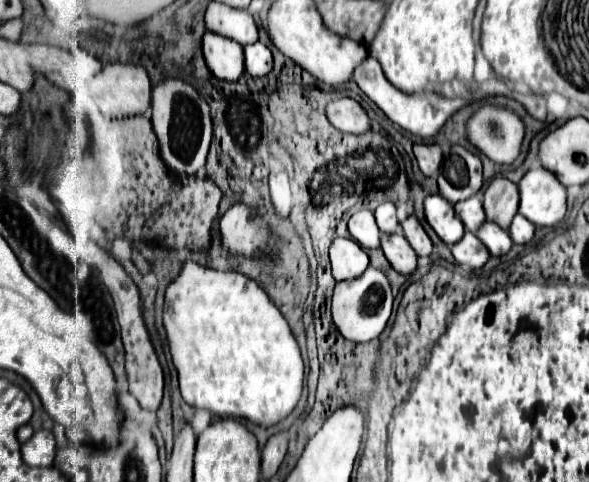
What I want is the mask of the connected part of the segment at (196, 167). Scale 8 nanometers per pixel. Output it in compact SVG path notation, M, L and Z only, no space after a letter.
M179 78L163 80L153 90L153 130L159 140L159 152L165 166L175 176L199 176L205 168L207 150L211 144L211 112L205 98Z

